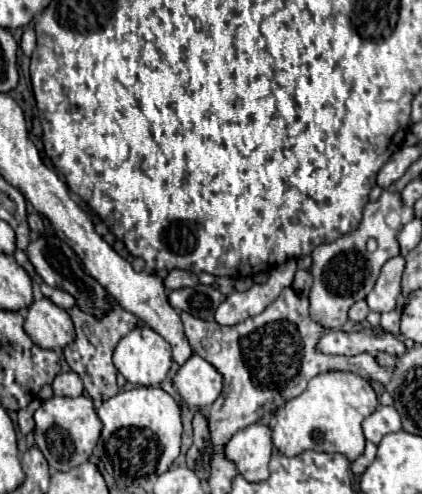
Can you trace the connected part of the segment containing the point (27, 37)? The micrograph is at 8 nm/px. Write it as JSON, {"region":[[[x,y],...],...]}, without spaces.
{"region":[[[27,27],[21,37],[21,47],[24,53],[30,57],[30,52],[36,45],[36,32],[33,27]]]}

